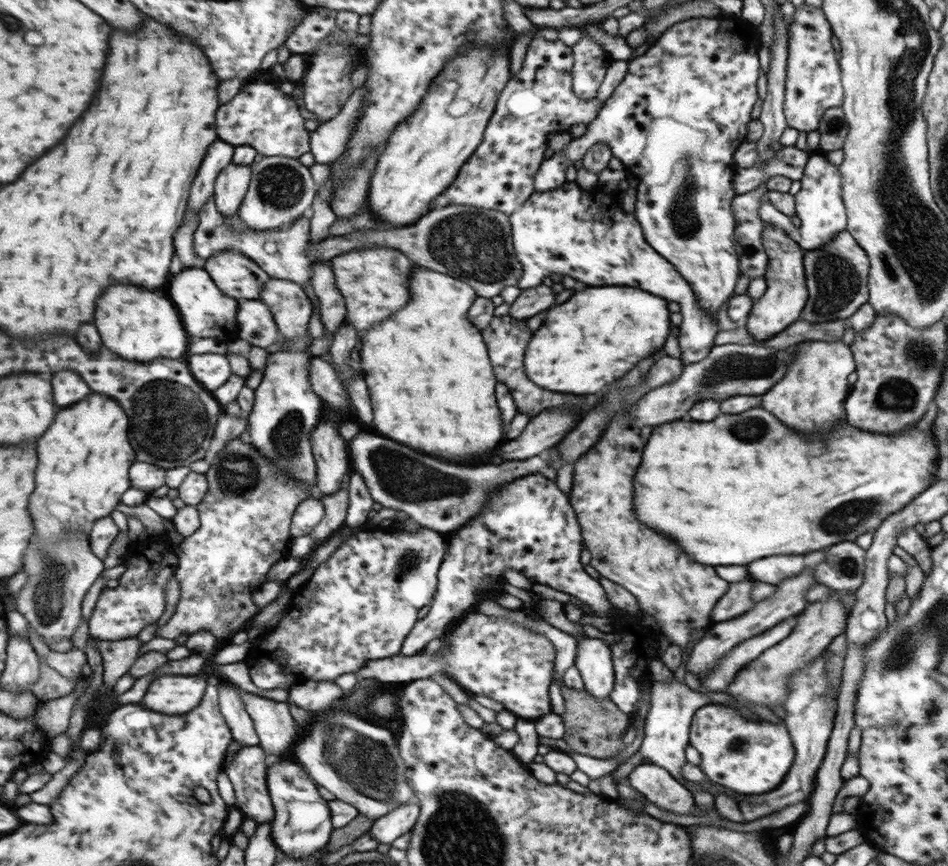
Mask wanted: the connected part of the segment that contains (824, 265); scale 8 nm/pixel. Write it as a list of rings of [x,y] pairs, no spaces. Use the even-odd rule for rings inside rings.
[[[848,230],[818,250],[808,250],[805,258],[808,273],[809,303],[803,320],[818,322],[848,319],[858,308],[868,303],[869,258],[866,251],[852,238]]]

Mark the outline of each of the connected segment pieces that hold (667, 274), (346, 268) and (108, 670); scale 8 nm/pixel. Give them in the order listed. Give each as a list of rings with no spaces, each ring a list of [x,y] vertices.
[[[566,180],[563,186],[546,191],[534,192],[526,203],[518,207],[511,214],[514,251],[518,260],[522,263],[522,276],[517,286],[520,289],[534,288],[548,280],[553,272],[561,275],[574,276],[576,280],[590,284],[590,286],[632,286],[632,288],[645,289],[662,299],[678,303],[681,313],[684,314],[684,322],[680,325],[679,346],[682,351],[684,366],[704,360],[714,346],[714,340],[718,331],[718,318],[708,316],[702,308],[697,306],[697,297],[690,288],[689,281],[670,264],[666,257],[658,254],[657,248],[652,248],[645,238],[645,230],[637,222],[635,214],[626,212],[622,208],[622,200],[619,200],[620,192],[604,193],[600,187],[590,190],[582,188],[582,184]]]
[[[386,246],[348,250],[344,256],[331,258],[338,278],[338,288],[348,304],[347,318],[359,334],[392,316],[411,302],[410,274],[414,272],[414,261],[405,253]]]
[[[94,637],[105,662],[105,683],[114,687],[122,676],[126,676],[132,666],[139,660],[138,653],[142,650],[144,642],[138,637],[120,641],[104,641]]]

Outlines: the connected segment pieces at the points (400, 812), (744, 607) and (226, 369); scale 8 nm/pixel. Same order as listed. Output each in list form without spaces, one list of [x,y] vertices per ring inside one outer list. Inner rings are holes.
[[[413,801],[410,804],[400,804],[396,810],[378,818],[370,827],[370,836],[380,844],[391,844],[400,835],[411,831],[419,817],[420,806]]]
[[[752,580],[734,582],[734,588],[730,588],[730,592],[726,592],[726,600],[722,600],[722,604],[718,604],[718,612],[714,612],[714,620],[727,622],[752,610],[756,604],[752,600],[752,590],[754,590]]]
[[[195,354],[190,355],[190,364],[194,364],[193,373],[207,389],[215,392],[222,388],[234,372],[230,358],[224,354]]]

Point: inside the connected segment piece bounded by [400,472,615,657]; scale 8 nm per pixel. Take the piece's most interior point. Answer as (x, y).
(525, 526)

